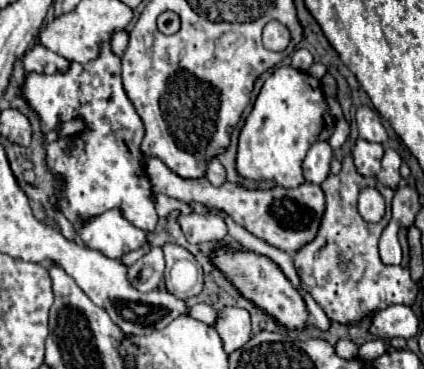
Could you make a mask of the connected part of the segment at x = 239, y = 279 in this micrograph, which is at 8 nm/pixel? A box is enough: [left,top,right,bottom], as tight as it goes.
[212,249,308,329]

